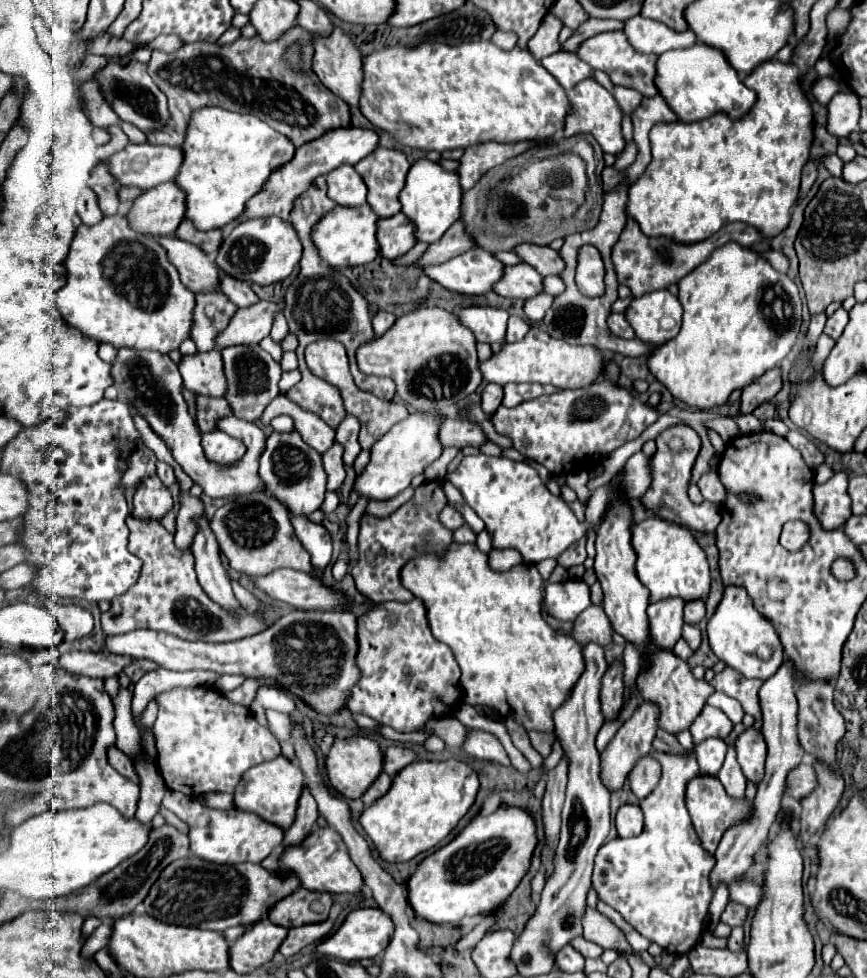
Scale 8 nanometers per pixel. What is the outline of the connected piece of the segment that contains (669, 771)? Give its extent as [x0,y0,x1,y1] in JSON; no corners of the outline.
[592,750,716,954]

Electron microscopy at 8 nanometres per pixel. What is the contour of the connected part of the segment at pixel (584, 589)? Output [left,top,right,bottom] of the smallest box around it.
[546,580,590,622]

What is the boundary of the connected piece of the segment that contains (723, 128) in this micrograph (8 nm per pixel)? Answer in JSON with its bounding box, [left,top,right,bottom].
[626,60,812,244]

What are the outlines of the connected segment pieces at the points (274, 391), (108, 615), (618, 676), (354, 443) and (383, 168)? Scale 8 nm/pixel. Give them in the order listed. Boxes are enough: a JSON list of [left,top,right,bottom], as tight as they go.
[[222,344,280,420],[102,516,272,642],[600,662,624,722],[336,416,360,462],[356,148,410,218]]

